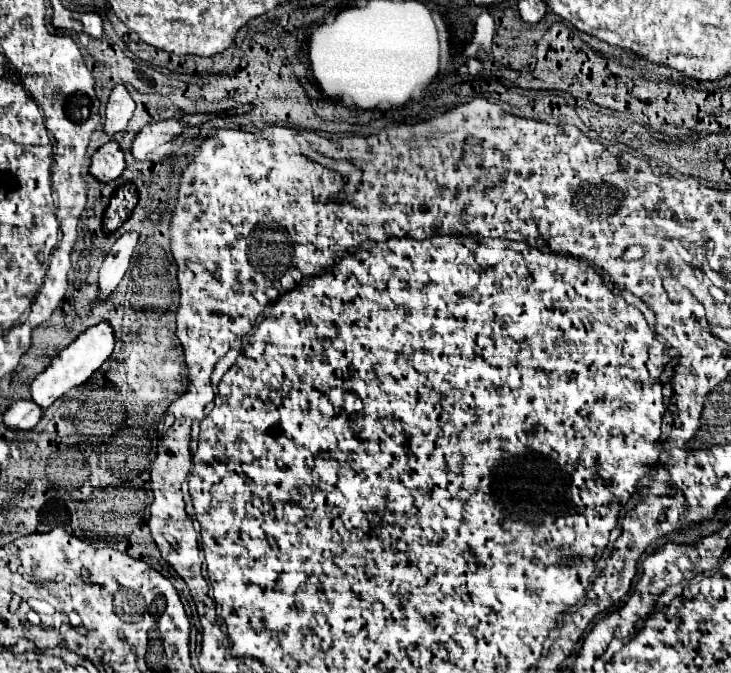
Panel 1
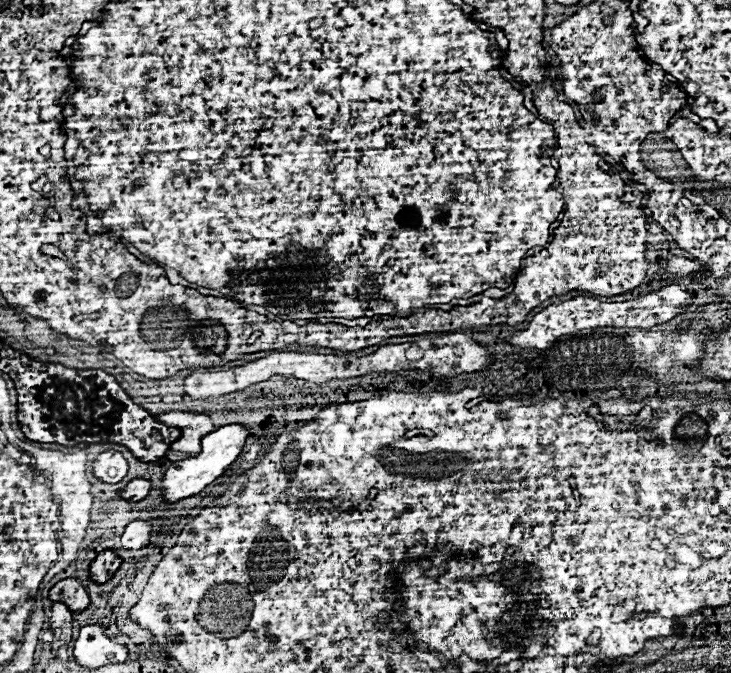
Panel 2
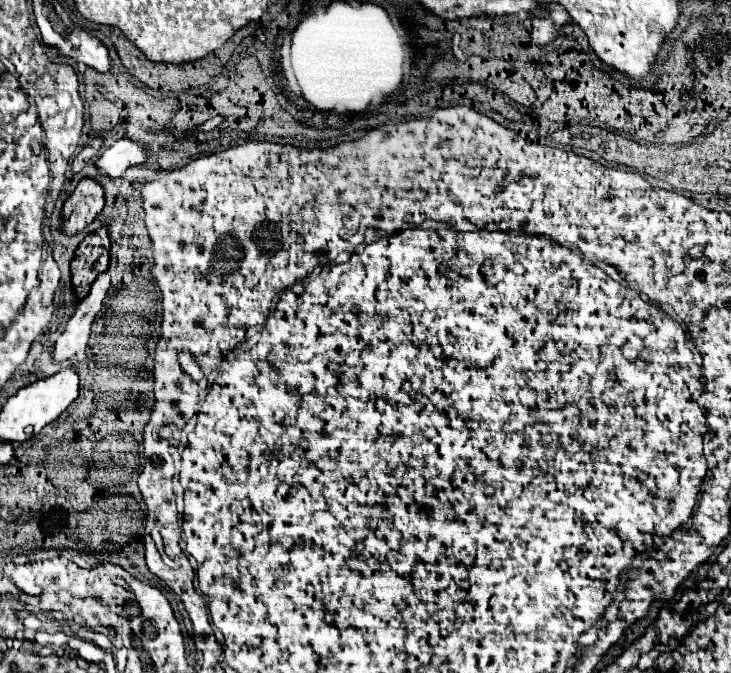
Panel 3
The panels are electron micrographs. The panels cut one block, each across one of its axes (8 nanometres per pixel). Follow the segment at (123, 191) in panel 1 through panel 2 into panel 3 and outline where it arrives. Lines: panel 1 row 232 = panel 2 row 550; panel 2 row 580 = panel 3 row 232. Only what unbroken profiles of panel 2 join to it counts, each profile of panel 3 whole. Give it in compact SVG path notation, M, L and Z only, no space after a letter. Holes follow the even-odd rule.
M106 228L88 234L78 246L74 260L70 264L72 286L78 300L86 298L98 274L108 270L108 250L110 250L110 238Z

